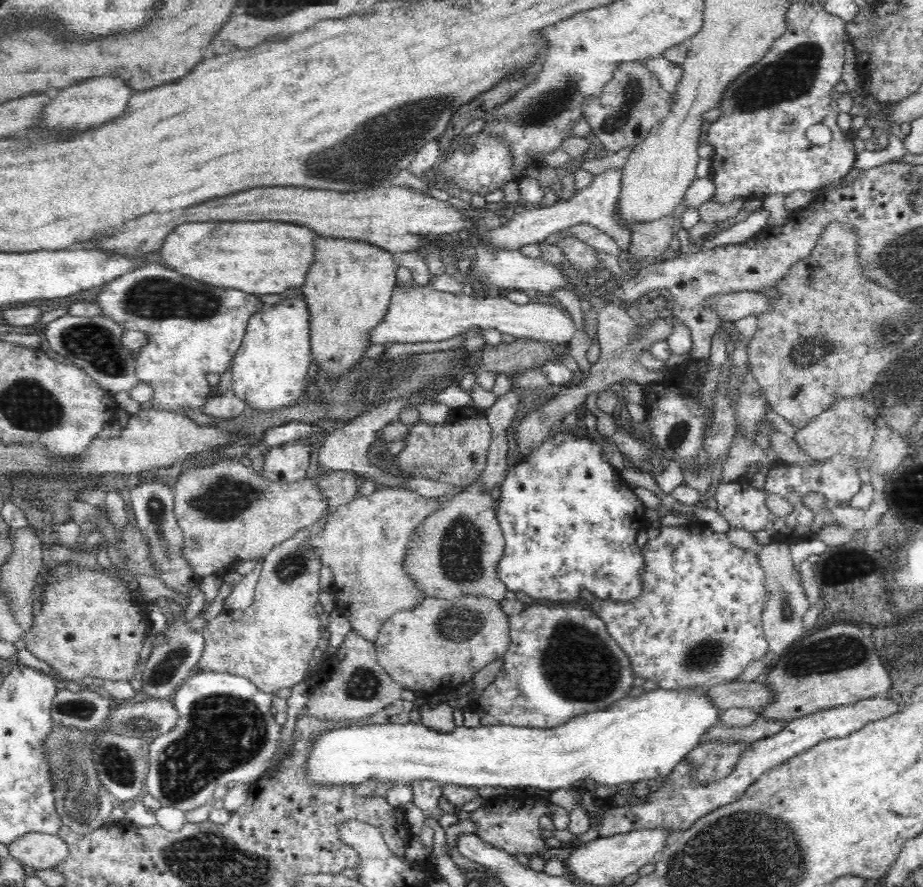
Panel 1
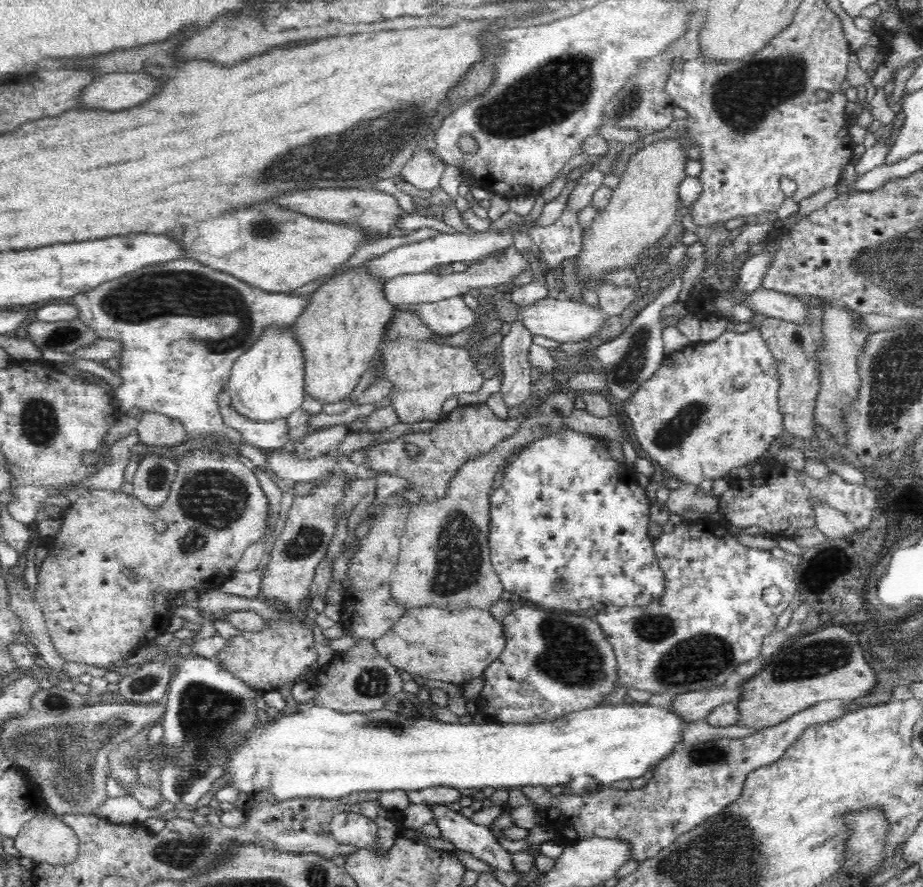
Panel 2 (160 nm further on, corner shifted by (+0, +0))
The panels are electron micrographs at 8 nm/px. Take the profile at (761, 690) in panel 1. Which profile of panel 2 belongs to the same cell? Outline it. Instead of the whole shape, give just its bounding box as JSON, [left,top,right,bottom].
[672,685,742,726]

